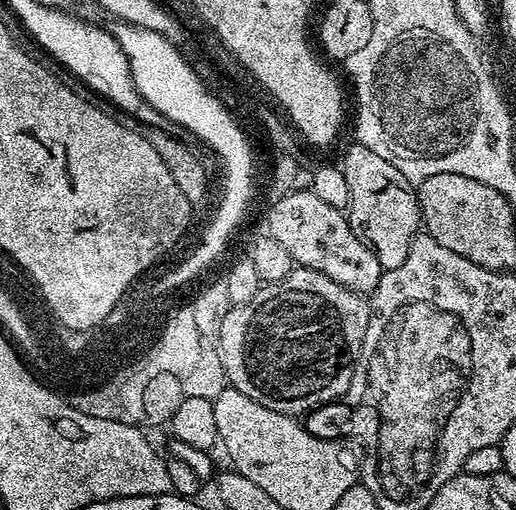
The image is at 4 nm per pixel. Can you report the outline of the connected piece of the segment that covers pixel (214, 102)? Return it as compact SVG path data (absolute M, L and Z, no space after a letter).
M127 24L117 27L114 30L116 39L126 52L132 79L142 97L154 108L158 108L158 112L198 135L215 152L222 163L222 170L232 170L232 174L236 174L236 170L254 170L248 138L232 119L233 111L195 73L192 63L163 34L155 30L141 30L138 26Z

